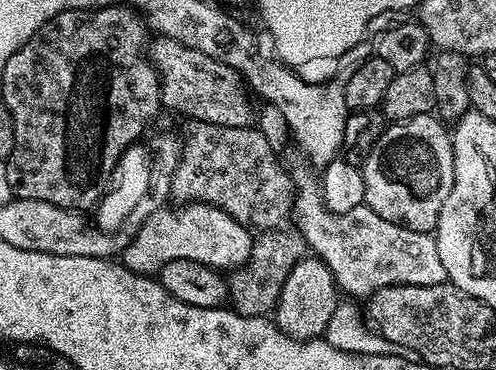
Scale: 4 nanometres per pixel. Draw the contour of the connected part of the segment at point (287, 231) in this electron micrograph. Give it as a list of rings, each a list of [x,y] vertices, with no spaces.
[[[195,122],[192,125],[192,130],[188,132],[182,139],[182,153],[179,156],[179,162],[175,166],[174,173],[170,175],[169,181],[171,181],[171,194],[175,200],[194,200],[197,202],[207,202],[210,206],[216,206],[221,208],[225,212],[229,212],[229,216],[236,218],[241,225],[244,226],[251,234],[251,255],[247,261],[246,266],[234,271],[229,278],[229,302],[233,307],[235,313],[244,314],[246,318],[262,318],[270,315],[274,311],[278,304],[278,298],[281,296],[281,290],[285,287],[286,277],[289,276],[294,266],[301,261],[308,253],[307,241],[301,236],[301,232],[295,227],[295,219],[293,217],[293,207],[295,205],[295,187],[293,185],[292,175],[286,174],[283,171],[283,166],[278,162],[277,151],[270,146],[269,141],[261,133],[258,128],[252,128],[251,126],[234,126],[233,128],[225,128],[224,126],[218,126],[217,124],[209,124],[208,122]]]

